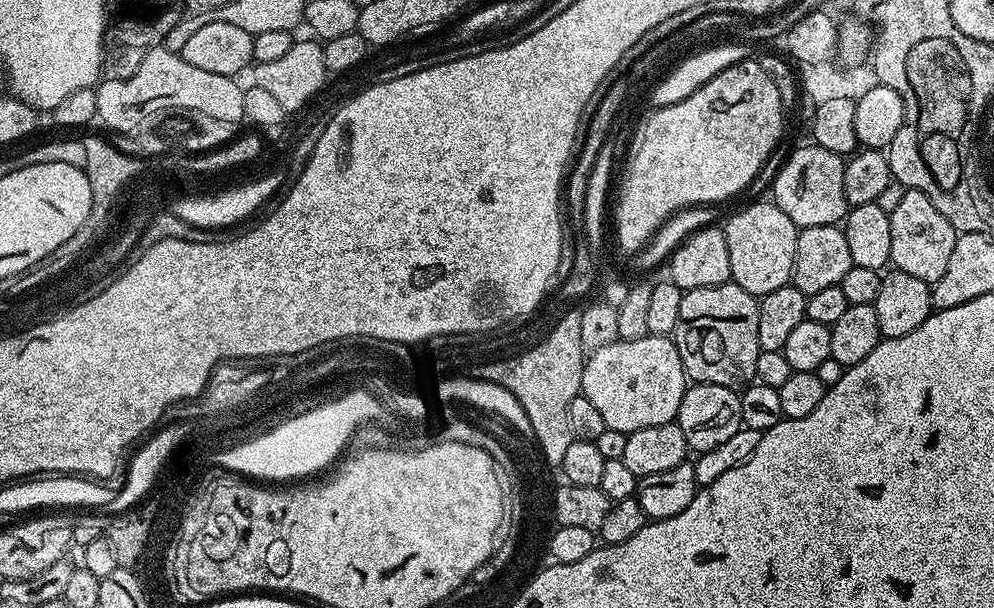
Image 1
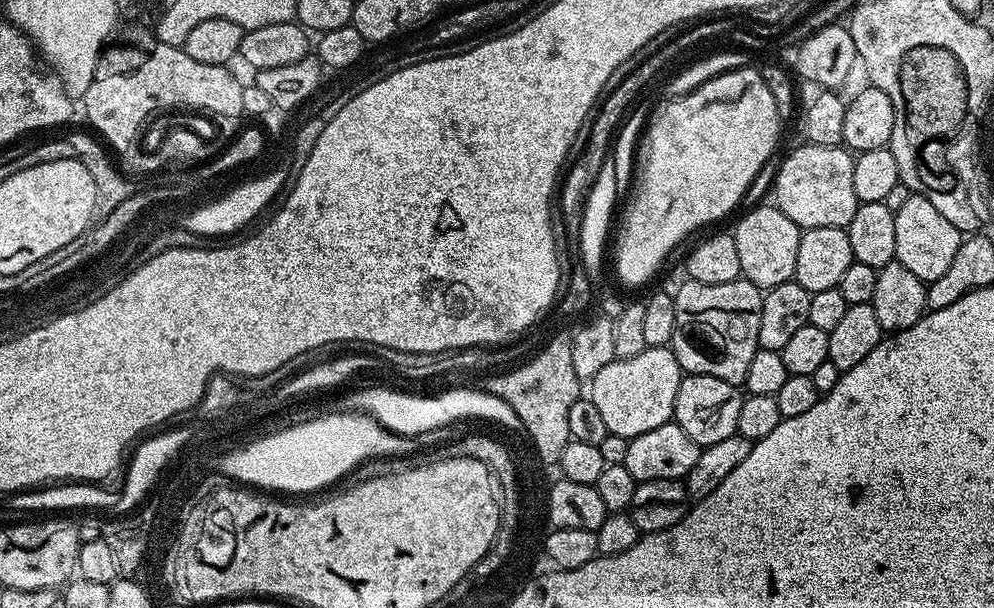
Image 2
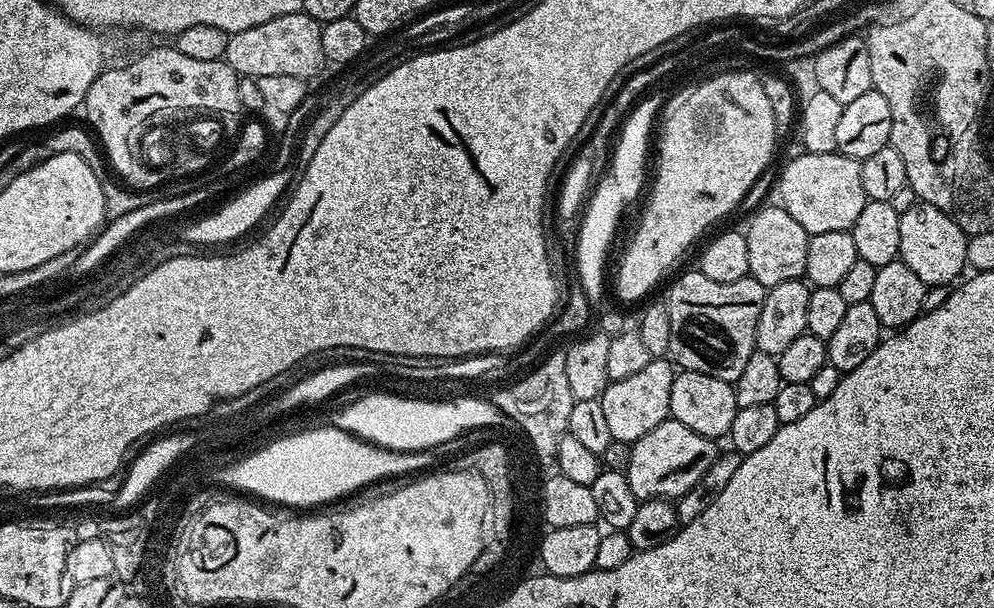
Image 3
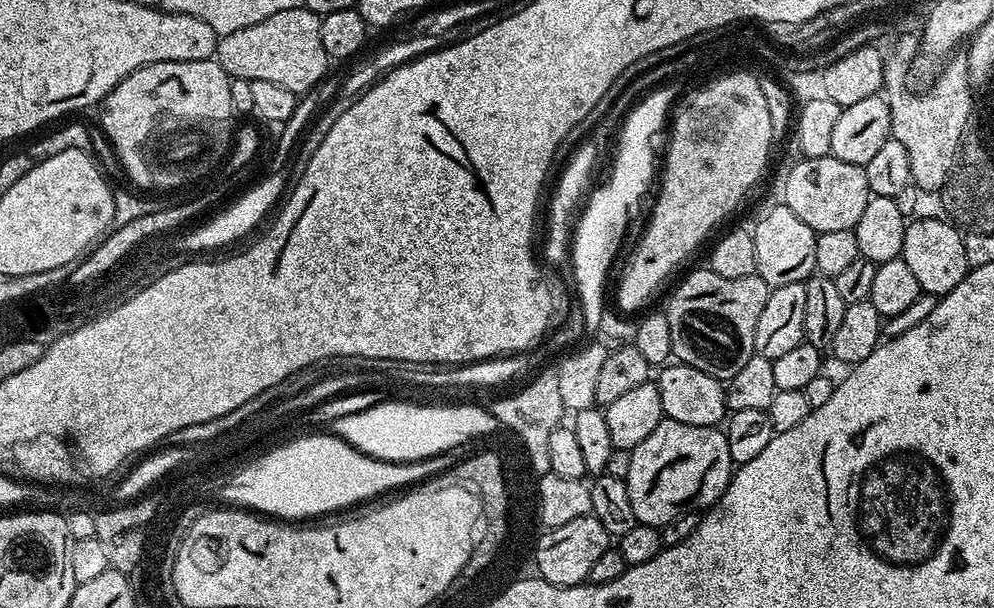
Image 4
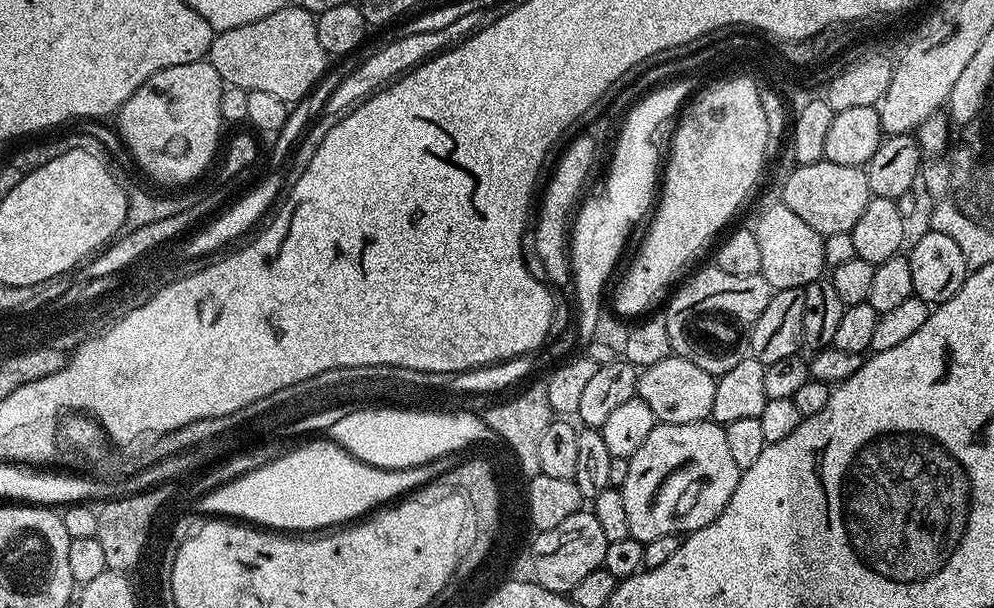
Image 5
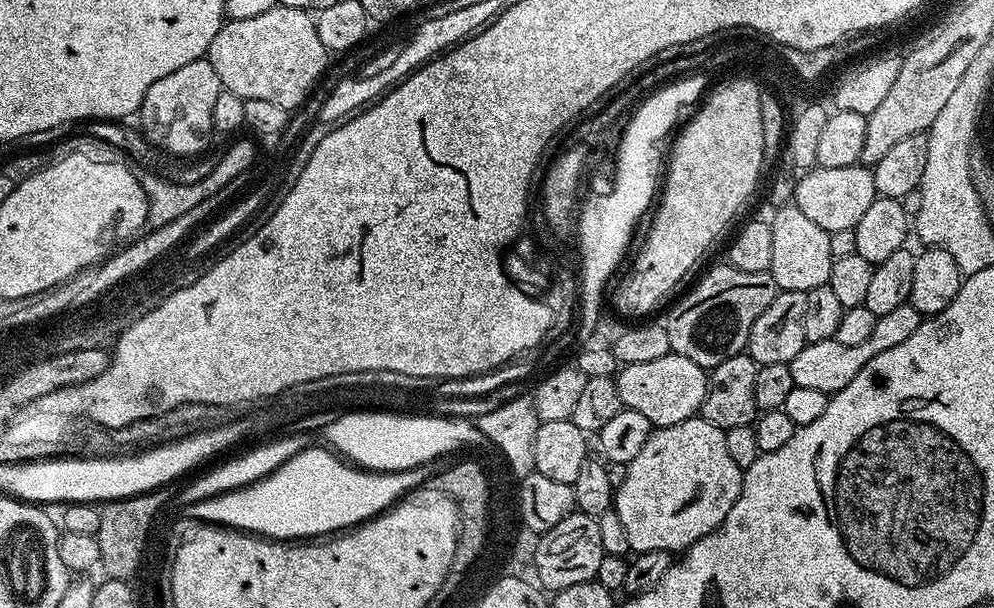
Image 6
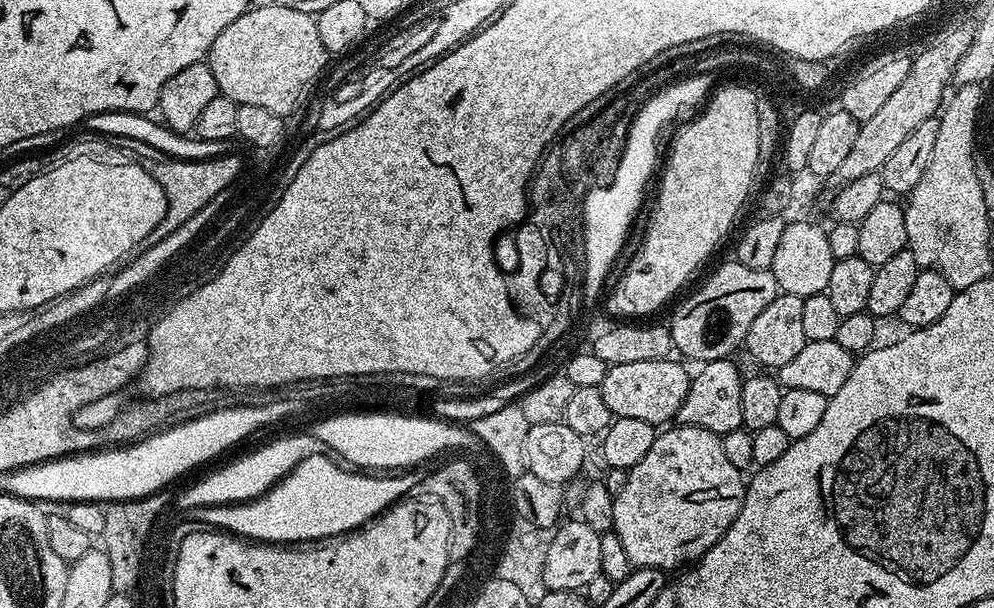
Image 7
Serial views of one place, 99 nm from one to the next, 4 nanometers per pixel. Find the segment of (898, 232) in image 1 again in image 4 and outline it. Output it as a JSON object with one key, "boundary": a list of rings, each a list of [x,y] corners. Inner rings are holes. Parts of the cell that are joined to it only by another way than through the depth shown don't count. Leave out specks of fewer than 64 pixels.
{"boundary":[[[932,216],[907,221],[902,259],[906,266],[910,266],[914,278],[918,278],[921,293],[928,293],[937,298],[954,290],[954,286],[958,286],[958,282],[962,282],[962,278],[966,278],[970,270],[961,229],[947,219],[935,220]]]}

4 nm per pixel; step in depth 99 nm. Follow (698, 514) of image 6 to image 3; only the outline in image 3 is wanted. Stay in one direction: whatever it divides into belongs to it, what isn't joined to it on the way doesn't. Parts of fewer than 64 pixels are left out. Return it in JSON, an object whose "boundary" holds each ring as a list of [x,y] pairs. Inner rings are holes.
{"boundary":[[[671,418],[654,426],[650,434],[642,434],[642,438],[633,440],[631,445],[630,466],[626,475],[630,482],[630,490],[634,490],[636,499],[641,502],[675,501],[700,481],[702,474],[710,470],[718,455],[717,441],[702,434],[694,434],[690,426],[682,426],[682,422]]]}

